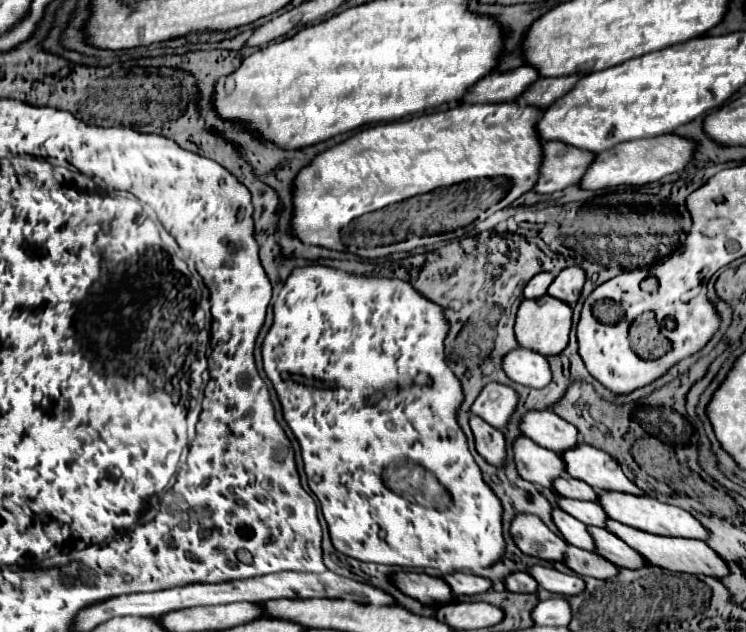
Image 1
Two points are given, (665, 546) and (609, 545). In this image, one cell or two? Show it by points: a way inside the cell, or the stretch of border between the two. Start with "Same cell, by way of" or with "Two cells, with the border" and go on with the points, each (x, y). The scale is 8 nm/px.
Two cells, with the border (605, 527), (614, 536), (621, 538), (622, 542), (628, 544), (632, 550), (641, 554), (645, 563)

